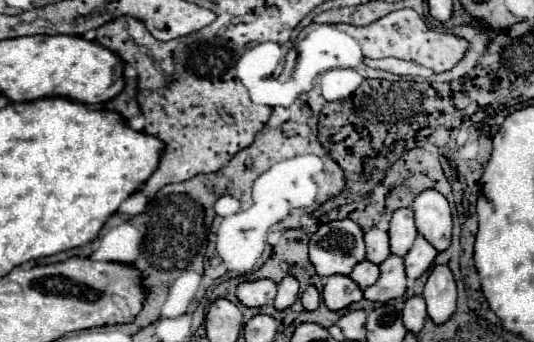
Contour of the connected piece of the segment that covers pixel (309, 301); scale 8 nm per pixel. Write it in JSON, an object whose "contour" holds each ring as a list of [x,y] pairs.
{"contour":[[[308,286],[304,292],[302,292],[302,306],[306,310],[316,310],[320,304],[320,292],[316,290],[316,286]]]}

